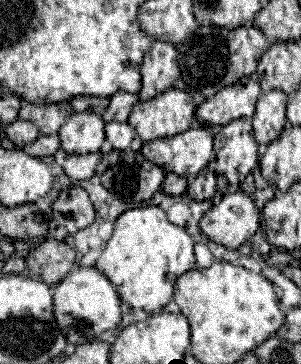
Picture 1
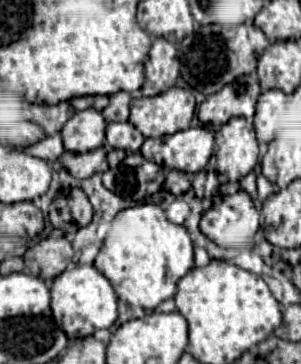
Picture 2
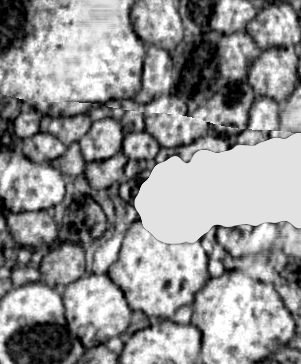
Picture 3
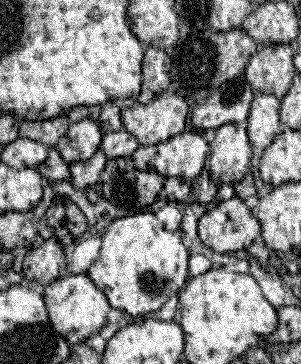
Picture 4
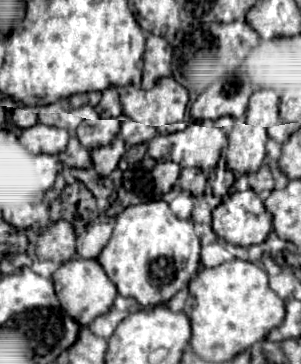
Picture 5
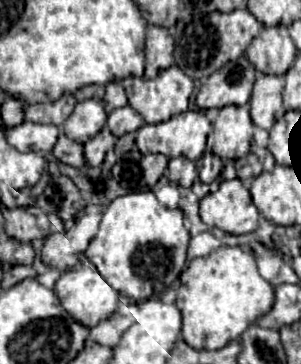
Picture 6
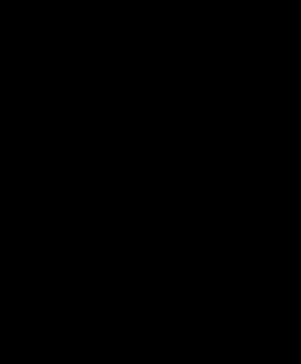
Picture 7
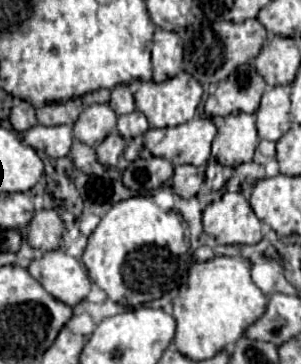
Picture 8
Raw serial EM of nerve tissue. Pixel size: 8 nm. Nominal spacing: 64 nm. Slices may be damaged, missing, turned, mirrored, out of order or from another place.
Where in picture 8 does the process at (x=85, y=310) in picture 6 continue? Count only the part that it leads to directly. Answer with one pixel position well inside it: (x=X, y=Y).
(x=64, y=278)

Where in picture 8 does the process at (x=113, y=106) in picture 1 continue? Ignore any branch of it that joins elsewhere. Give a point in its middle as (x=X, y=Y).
(x=122, y=101)

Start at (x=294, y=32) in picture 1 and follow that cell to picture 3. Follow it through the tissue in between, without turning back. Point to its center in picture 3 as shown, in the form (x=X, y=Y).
(x=277, y=26)

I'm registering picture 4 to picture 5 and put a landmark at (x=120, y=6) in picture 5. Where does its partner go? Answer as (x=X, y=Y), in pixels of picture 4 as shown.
(x=117, y=18)

